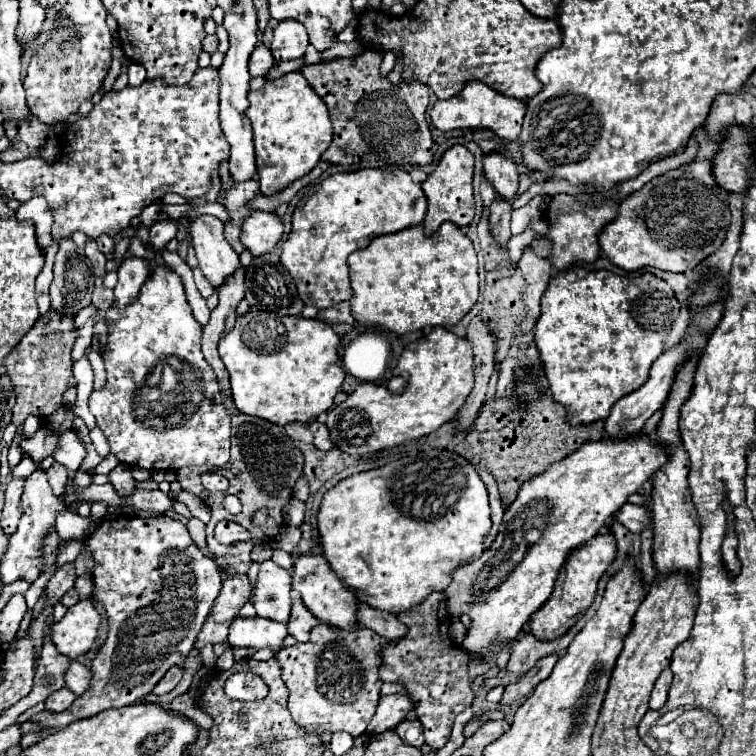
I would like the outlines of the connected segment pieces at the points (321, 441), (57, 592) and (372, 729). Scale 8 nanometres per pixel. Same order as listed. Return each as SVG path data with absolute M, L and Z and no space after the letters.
M312 422L310 424L312 432L314 432L314 446L320 448L320 450L332 450L334 444L330 442L330 436L328 436L328 428L324 424L318 424L318 422Z
M64 564L54 572L54 578L48 582L48 598L50 602L60 602L60 598L74 586L76 572L74 564Z
M408 694L382 696L378 702L378 708L376 708L376 714L372 716L366 732L368 734L380 734L380 732L396 728L396 724L406 720L406 714L412 708L414 708L414 704L408 698Z

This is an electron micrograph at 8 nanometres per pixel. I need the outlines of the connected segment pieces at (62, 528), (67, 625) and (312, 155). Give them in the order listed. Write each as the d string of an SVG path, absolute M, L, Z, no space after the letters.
M64 510L56 516L56 530L60 534L60 546L62 546L70 538L82 540L86 534L90 534L94 530L94 522L86 522L76 512Z
M80 600L68 608L60 622L52 624L52 642L60 654L74 660L92 648L98 628L100 614L94 608L92 600Z
M288 72L276 80L268 80L260 90L248 92L250 106L246 116L254 130L256 148L256 168L260 180L260 192L272 196L294 180L306 176L320 160L322 152L332 142L332 124L328 116L328 106L324 100L308 88L302 72Z

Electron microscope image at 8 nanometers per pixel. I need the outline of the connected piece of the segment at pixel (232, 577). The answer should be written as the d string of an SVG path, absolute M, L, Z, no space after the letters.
M226 574L226 580L222 582L220 596L216 598L216 604L212 606L210 616L214 622L226 622L234 620L240 612L240 608L248 602L250 596L250 580L244 574Z

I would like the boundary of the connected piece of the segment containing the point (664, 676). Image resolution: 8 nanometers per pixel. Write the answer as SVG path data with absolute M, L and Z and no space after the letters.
M666 668L654 684L654 690L652 690L652 696L650 696L650 708L652 710L660 710L666 704L670 684L672 684L672 672L670 672L670 668Z

